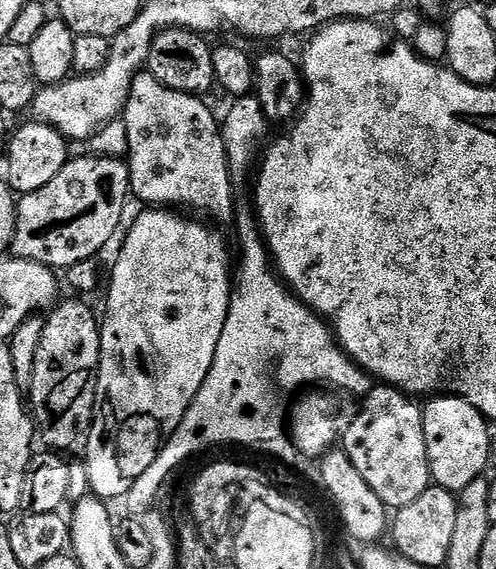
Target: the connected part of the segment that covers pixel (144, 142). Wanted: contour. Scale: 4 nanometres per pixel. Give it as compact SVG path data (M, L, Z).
M142 71L133 78L129 102L125 104L123 120L127 127L127 164L130 173L132 196L138 197L149 207L181 207L190 205L210 213L217 221L232 222L235 217L235 186L229 178L229 157L225 154L225 140L221 137L219 117L216 117L200 96L180 93L166 85L160 85L148 71Z

